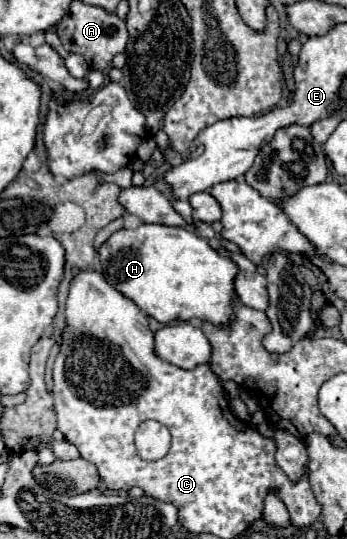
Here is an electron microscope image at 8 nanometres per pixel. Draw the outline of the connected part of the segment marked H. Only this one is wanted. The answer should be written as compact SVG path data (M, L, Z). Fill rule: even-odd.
M143 223L137 229L119 229L101 245L99 259L105 281L125 297L135 301L139 309L143 309L159 323L201 319L201 321L211 321L213 325L227 325L227 321L231 321L231 305L233 305L231 281L235 279L237 273L235 263L219 255L195 231L183 227L149 225L149 223Z

